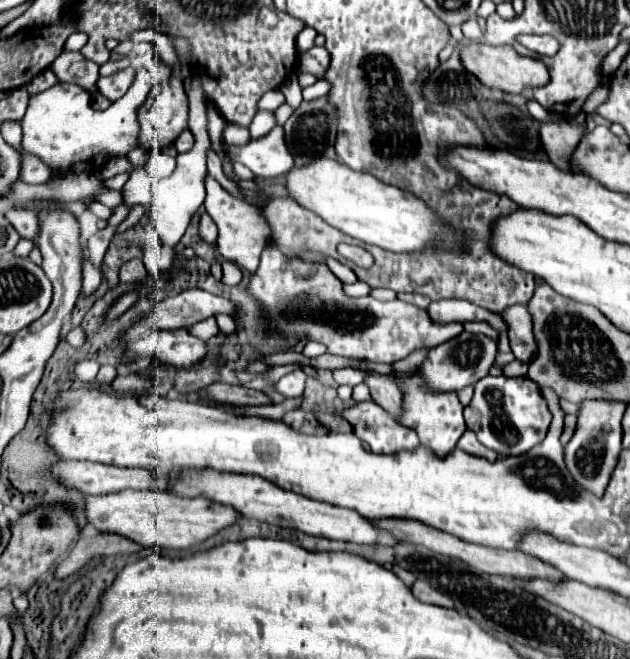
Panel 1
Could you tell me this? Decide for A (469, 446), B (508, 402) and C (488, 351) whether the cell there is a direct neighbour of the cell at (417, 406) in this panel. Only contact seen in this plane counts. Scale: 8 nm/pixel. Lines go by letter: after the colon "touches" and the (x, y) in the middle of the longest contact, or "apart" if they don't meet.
A: touches (460, 438)
B: touches (464, 418)
C: touches (437, 391)

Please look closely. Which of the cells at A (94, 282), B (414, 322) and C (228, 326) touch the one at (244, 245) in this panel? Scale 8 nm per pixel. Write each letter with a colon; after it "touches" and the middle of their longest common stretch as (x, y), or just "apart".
A: apart
B: touches (260, 258)
C: apart

